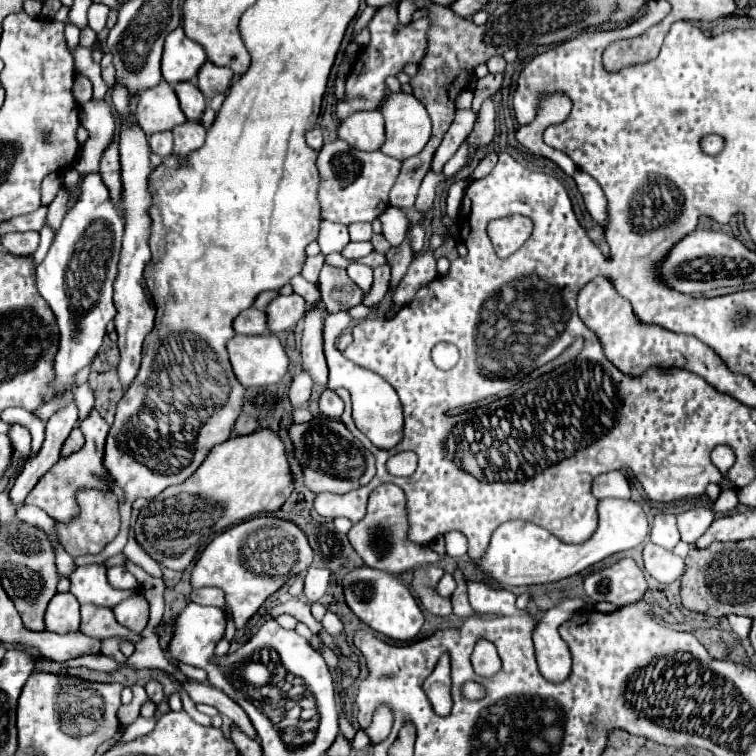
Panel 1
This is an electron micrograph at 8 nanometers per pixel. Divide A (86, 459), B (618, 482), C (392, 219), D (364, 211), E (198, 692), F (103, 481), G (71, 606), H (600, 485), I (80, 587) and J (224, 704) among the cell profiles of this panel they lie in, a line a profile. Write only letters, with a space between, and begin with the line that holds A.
A F
B H
C
D
E J
G
I

